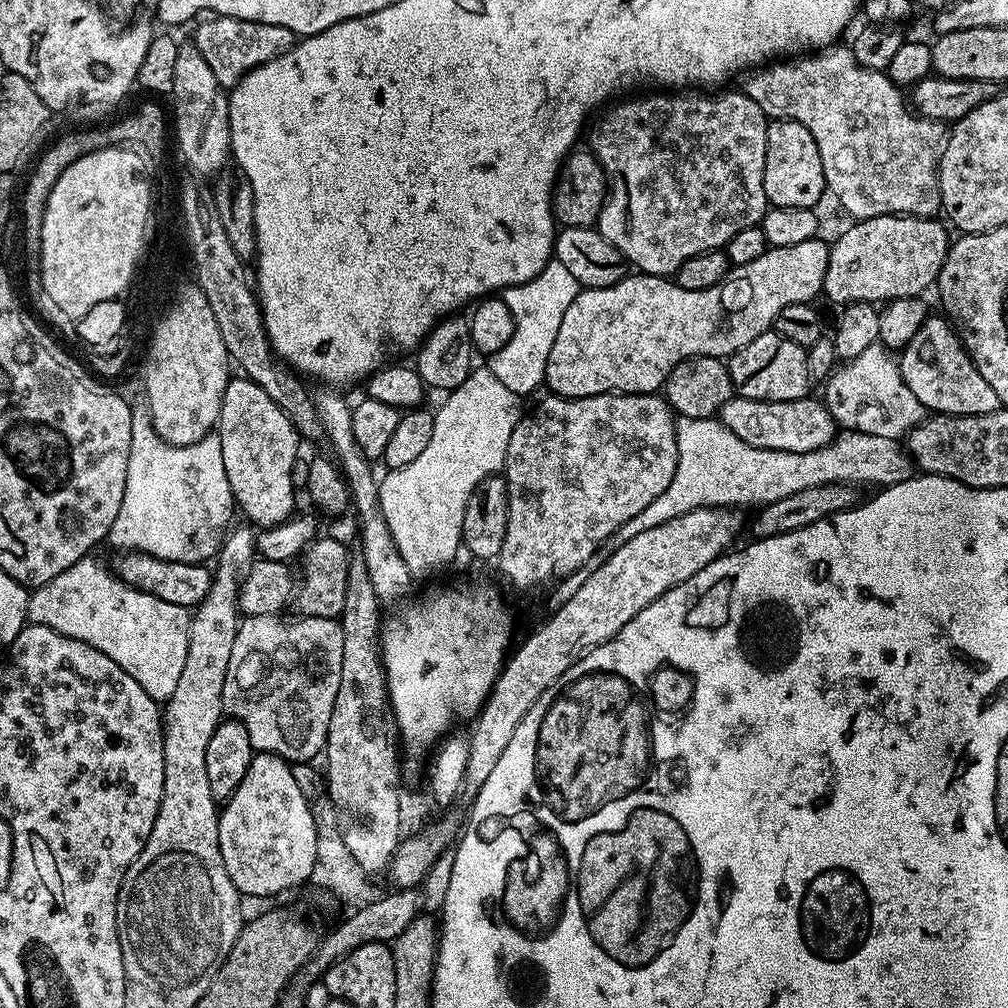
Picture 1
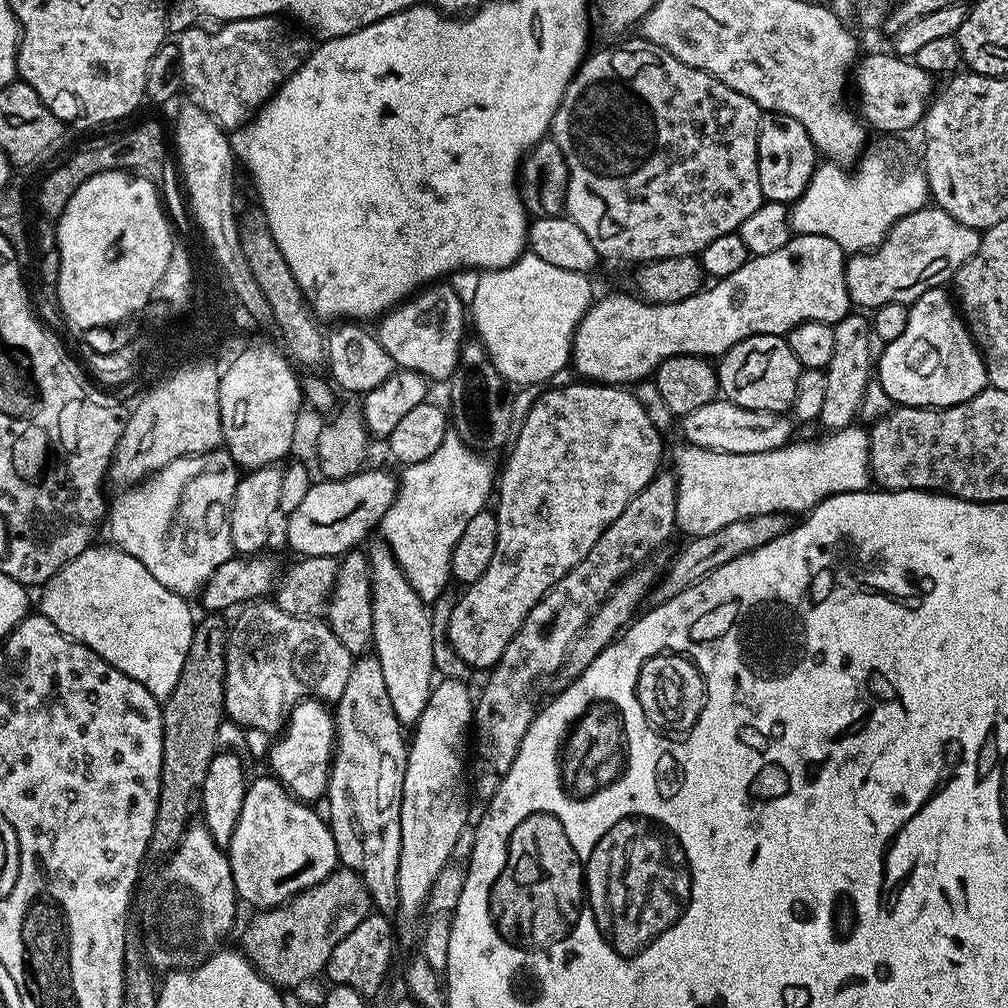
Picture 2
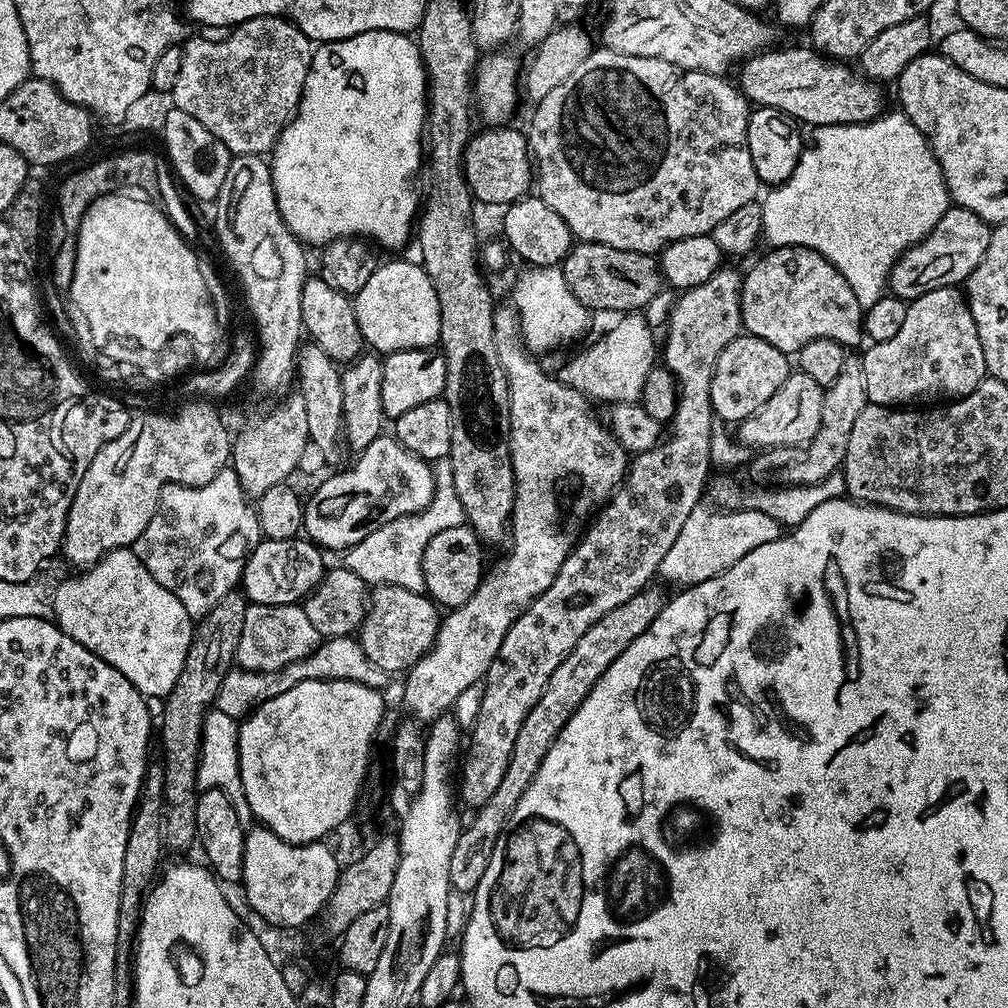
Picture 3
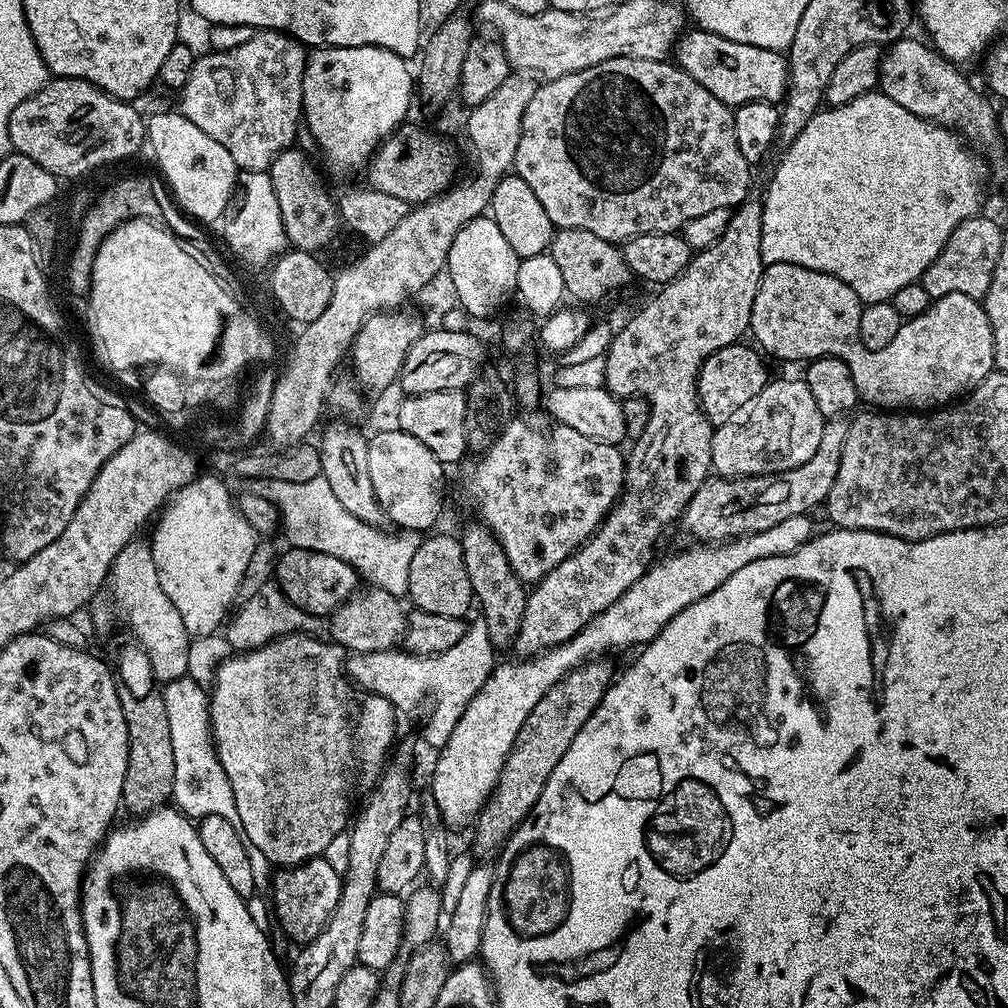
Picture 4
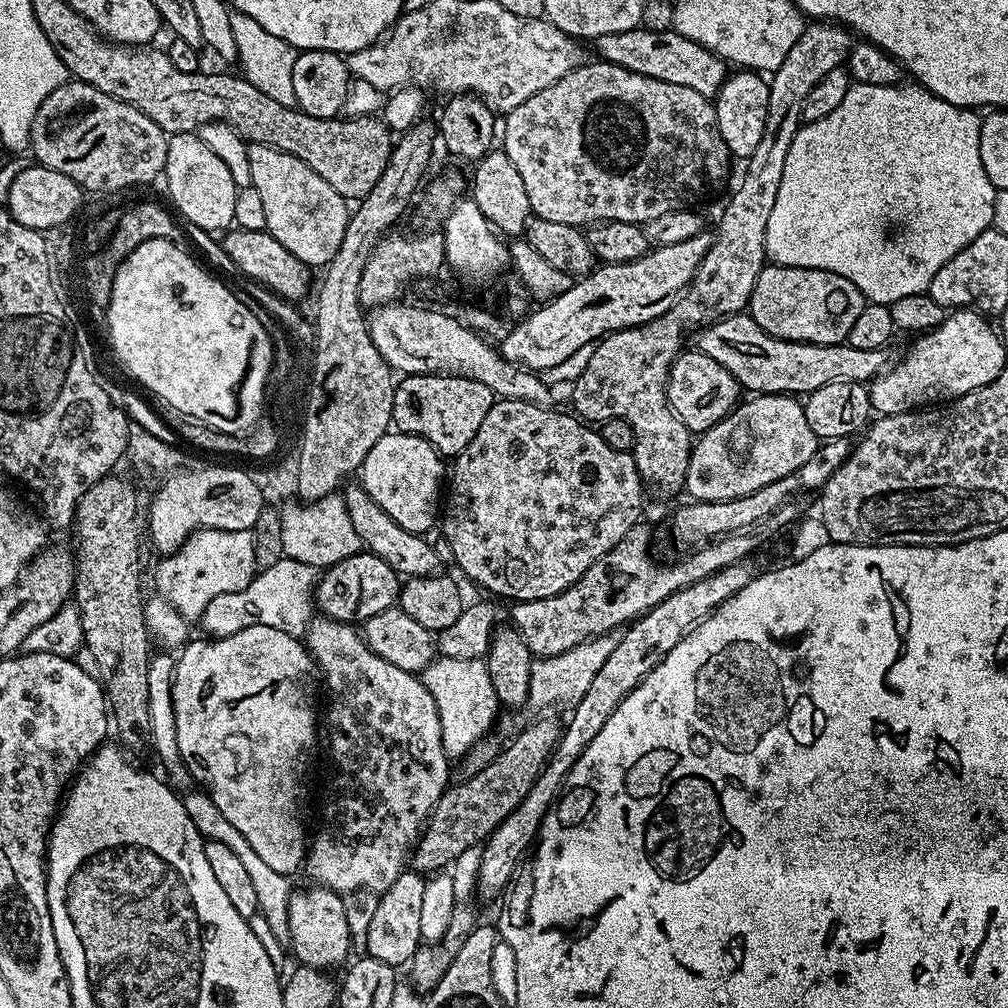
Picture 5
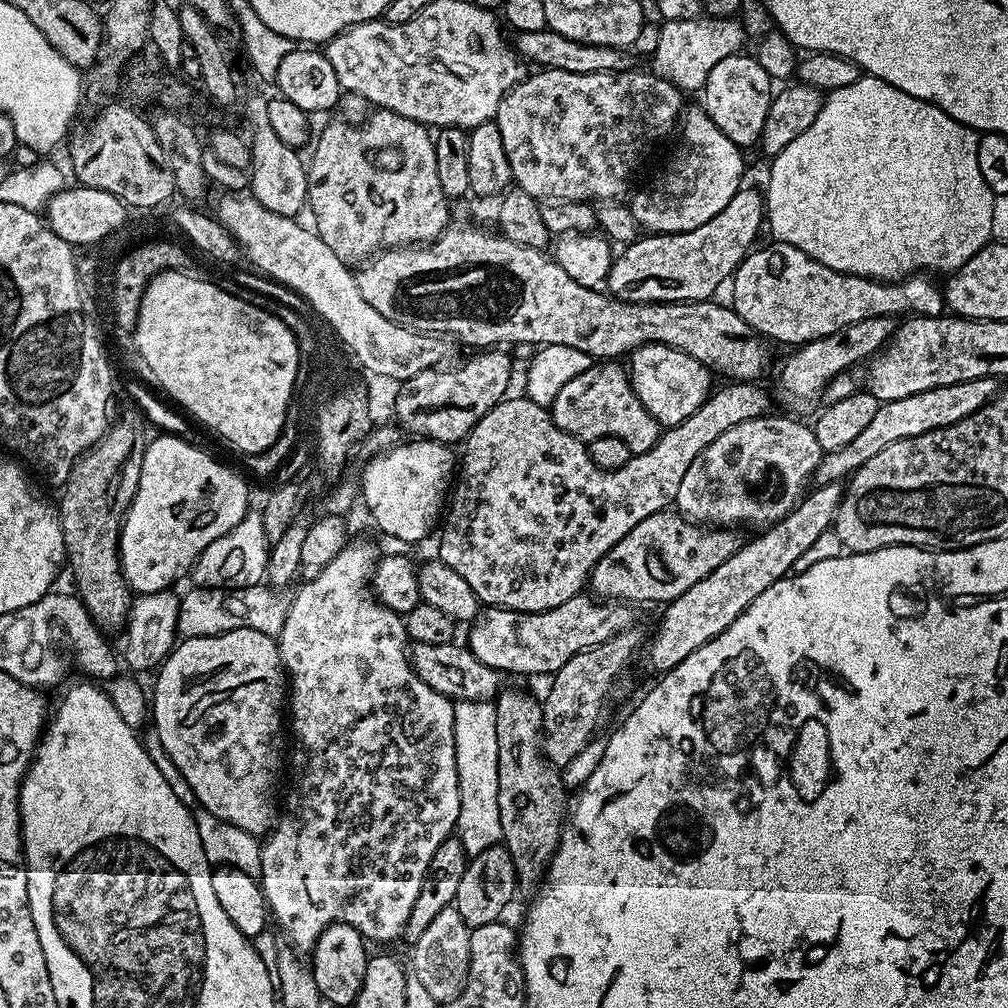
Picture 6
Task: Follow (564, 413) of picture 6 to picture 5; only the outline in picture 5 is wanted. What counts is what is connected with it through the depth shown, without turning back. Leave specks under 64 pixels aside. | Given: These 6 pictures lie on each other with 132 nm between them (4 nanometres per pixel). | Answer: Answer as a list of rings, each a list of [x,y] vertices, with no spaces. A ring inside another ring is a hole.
[[[812,22],[802,30],[798,42],[786,54],[786,59],[778,70],[771,73],[768,80],[768,105],[766,106],[766,127],[762,129],[762,139],[754,154],[746,161],[748,168],[736,193],[728,200],[724,213],[720,216],[720,225],[712,236],[710,250],[702,258],[698,270],[694,274],[692,283],[673,304],[672,309],[648,324],[641,324],[639,328],[624,328],[620,332],[609,332],[596,344],[594,354],[590,354],[590,362],[586,370],[571,385],[572,404],[576,408],[612,408],[611,415],[630,422],[634,430],[634,446],[631,454],[636,459],[636,469],[645,485],[656,487],[660,496],[672,496],[676,491],[684,488],[686,470],[690,462],[690,454],[694,443],[693,433],[689,432],[667,402],[668,398],[668,370],[672,367],[676,357],[685,347],[684,335],[691,333],[697,326],[707,325],[714,320],[721,320],[723,316],[735,316],[747,309],[754,282],[758,282],[758,274],[766,266],[764,247],[766,246],[766,222],[770,222],[770,213],[778,198],[778,186],[782,183],[782,169],[786,166],[786,154],[790,154],[790,142],[802,127],[802,106],[806,106],[806,98],[810,90],[830,74],[830,70],[841,67],[847,61],[852,51],[854,36],[849,29],[835,22]]]

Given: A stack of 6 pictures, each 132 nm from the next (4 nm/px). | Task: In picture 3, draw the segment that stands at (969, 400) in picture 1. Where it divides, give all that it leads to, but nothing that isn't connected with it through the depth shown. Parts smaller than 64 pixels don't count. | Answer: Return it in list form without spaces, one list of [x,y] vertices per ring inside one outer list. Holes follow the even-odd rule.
[[[956,286],[930,290],[911,301],[902,330],[898,330],[889,341],[871,343],[868,348],[862,359],[866,394],[874,404],[901,407],[912,406],[917,402],[944,402],[949,398],[969,396],[986,379],[982,342],[978,342],[978,330],[968,309],[965,293]]]

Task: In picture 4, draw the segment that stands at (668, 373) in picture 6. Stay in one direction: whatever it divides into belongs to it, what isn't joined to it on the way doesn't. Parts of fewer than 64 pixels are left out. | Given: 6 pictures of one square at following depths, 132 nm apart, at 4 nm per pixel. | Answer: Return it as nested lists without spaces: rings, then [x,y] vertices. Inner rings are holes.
[[[744,342],[727,344],[725,348],[706,358],[696,376],[696,399],[700,401],[706,418],[714,426],[734,418],[738,410],[751,404],[753,398],[770,382],[768,368],[764,365],[765,357],[755,347],[752,348],[747,348]]]

